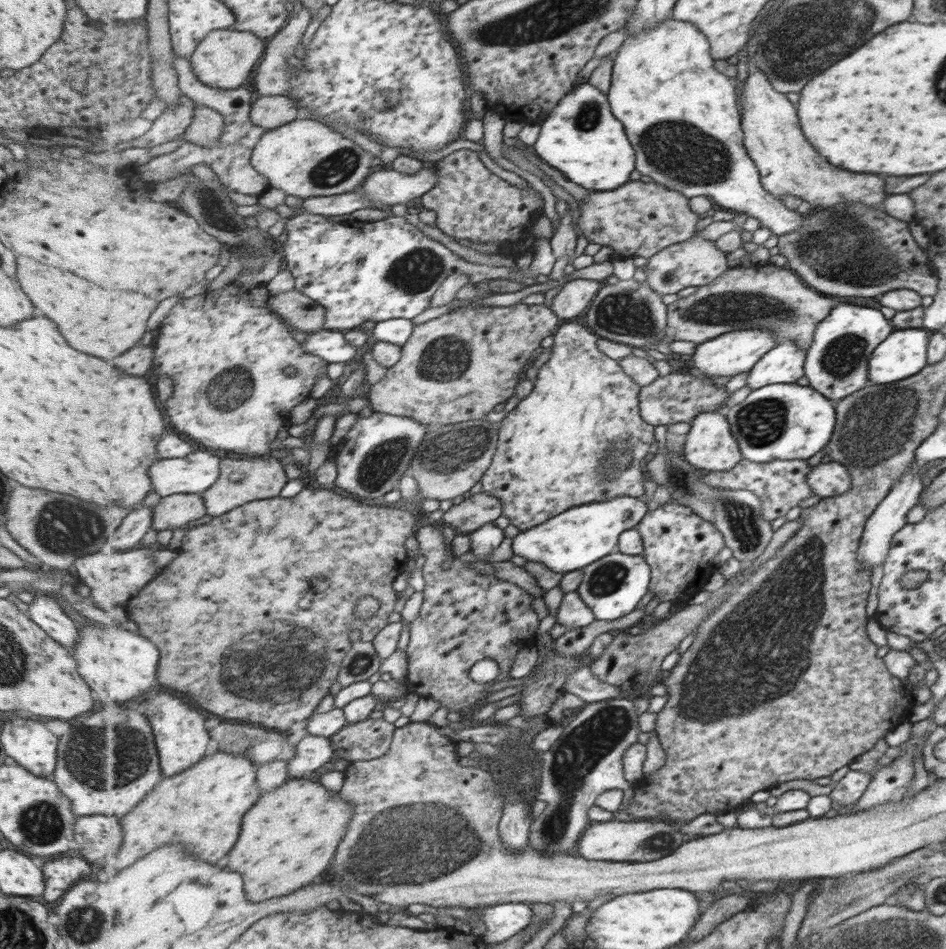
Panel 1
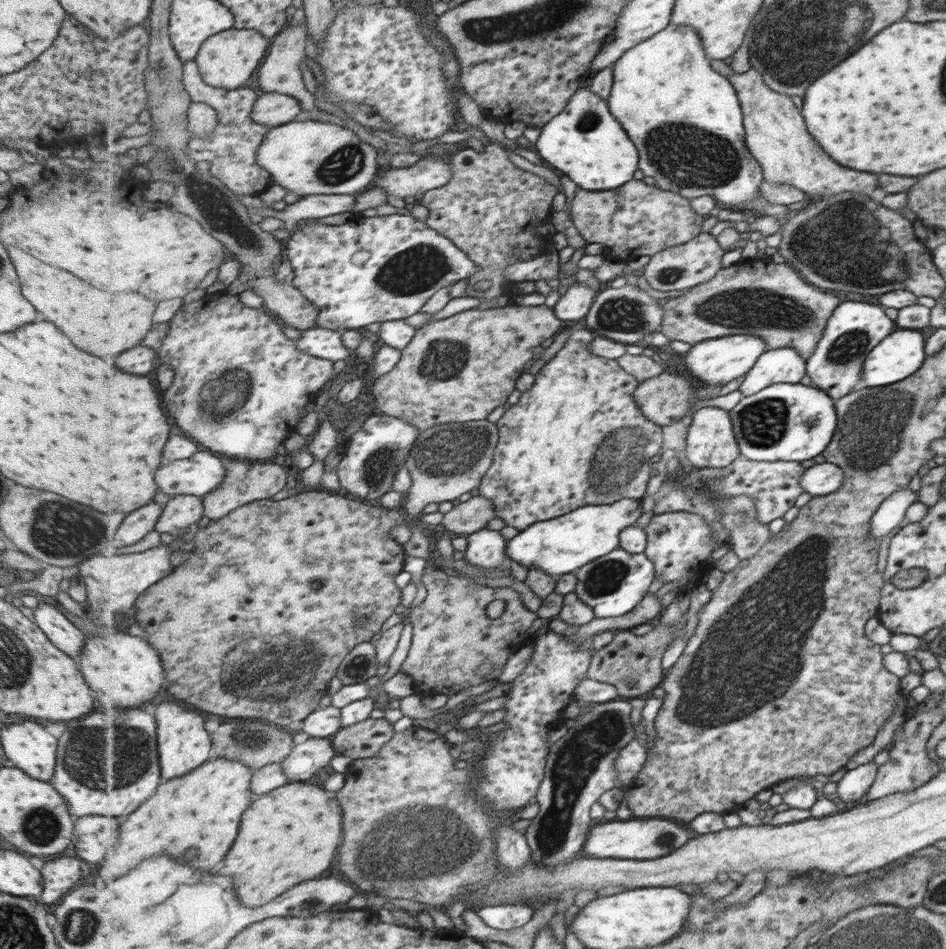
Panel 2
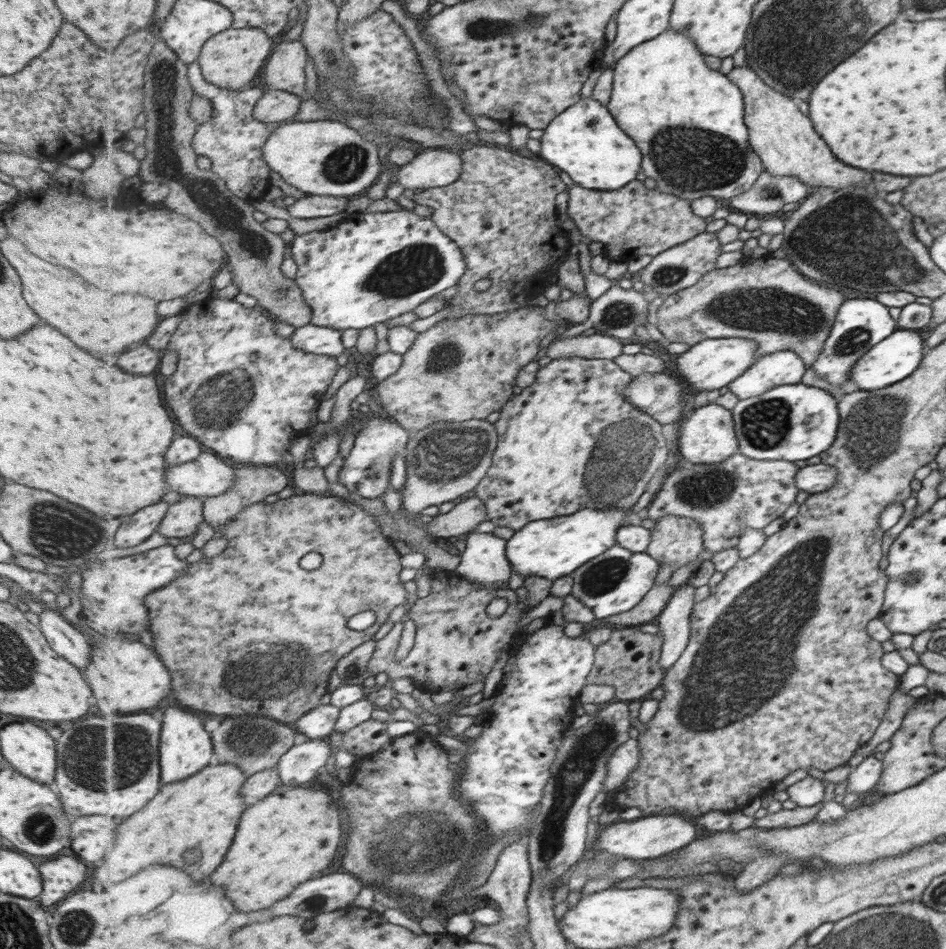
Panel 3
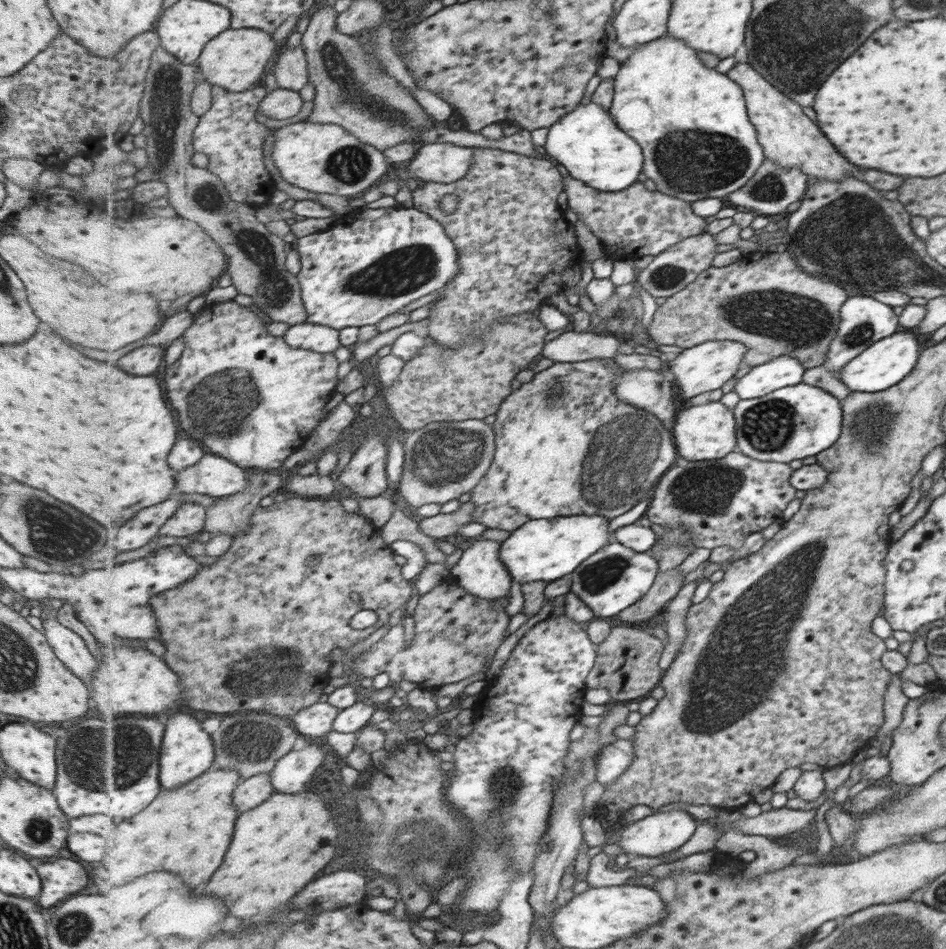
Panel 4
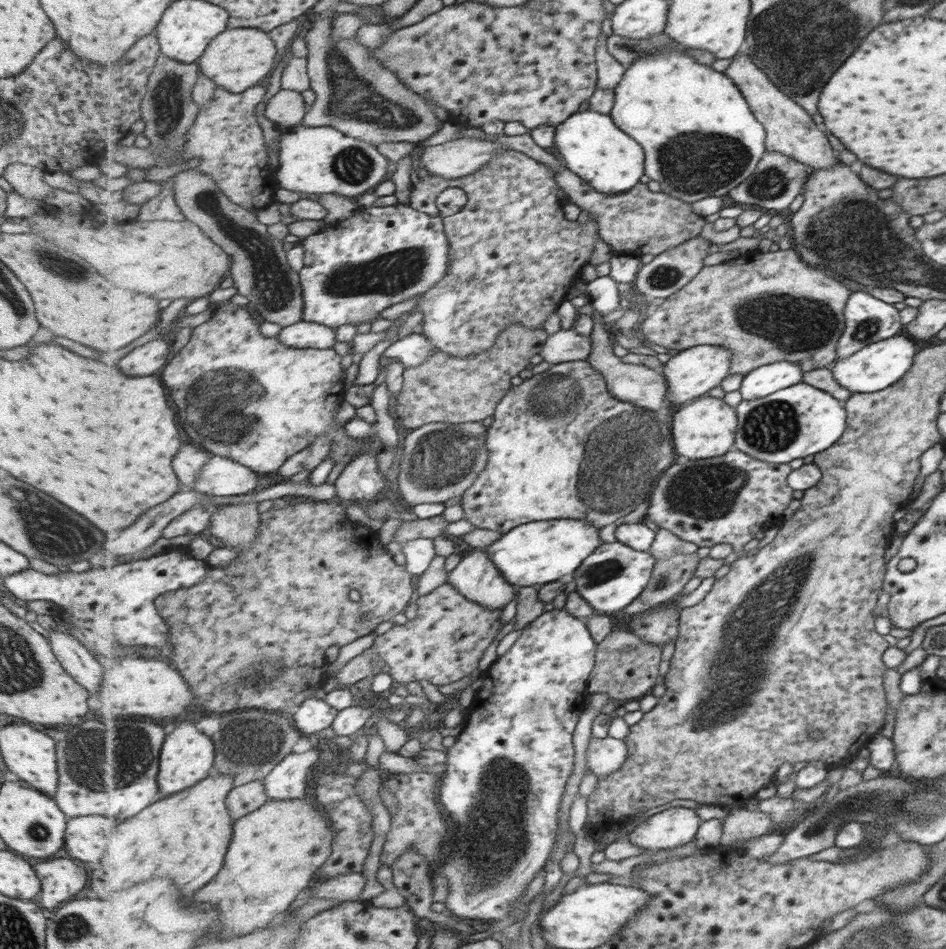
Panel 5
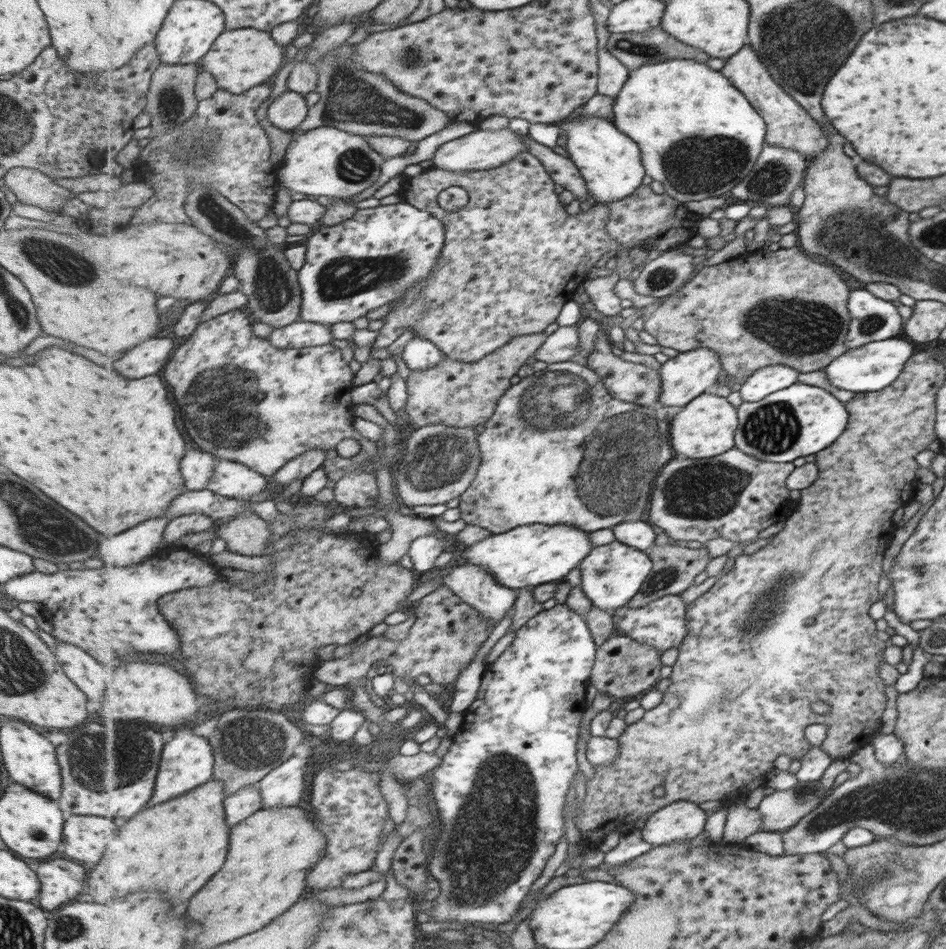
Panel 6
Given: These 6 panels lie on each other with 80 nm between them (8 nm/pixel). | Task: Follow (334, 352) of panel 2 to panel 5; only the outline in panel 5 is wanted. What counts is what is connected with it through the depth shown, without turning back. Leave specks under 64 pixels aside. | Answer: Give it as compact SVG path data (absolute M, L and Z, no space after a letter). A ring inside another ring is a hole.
M301 321L288 327L282 327L277 334L280 341L293 348L333 348L337 344L336 329L330 326Z

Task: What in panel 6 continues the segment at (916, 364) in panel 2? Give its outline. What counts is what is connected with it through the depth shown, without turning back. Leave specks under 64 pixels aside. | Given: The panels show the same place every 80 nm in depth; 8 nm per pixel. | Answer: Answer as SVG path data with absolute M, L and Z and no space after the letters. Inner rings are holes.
M905 338L877 340L865 344L865 348L855 348L855 350L851 348L843 352L841 356L837 356L837 360L833 360L833 364L829 364L829 368L825 368L825 374L833 386L843 390L857 393L881 391L891 386L893 380L899 378L911 352L913 352L913 346L905 342Z

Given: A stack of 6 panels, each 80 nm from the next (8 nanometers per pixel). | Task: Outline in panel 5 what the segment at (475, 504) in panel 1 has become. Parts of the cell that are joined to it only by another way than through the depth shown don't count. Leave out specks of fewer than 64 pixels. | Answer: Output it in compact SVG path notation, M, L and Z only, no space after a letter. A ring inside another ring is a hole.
M445 516L425 518L425 520L414 520L403 522L402 527L397 531L393 542L385 545L386 551L391 555L399 554L406 542L420 538L437 538L445 535L445 528L449 526Z

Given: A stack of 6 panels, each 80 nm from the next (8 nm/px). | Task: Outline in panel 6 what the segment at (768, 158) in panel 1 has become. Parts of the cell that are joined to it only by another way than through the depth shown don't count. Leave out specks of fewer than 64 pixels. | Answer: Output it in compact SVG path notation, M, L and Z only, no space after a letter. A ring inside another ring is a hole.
M747 46L735 56L726 59L726 65L721 72L729 77L737 88L741 88L745 96L749 96L751 105L764 117L768 124L767 142L771 146L796 150L807 162L818 156L822 150L826 150L827 138L823 136L817 122L799 102L793 102L793 98L772 79L769 69L755 48Z

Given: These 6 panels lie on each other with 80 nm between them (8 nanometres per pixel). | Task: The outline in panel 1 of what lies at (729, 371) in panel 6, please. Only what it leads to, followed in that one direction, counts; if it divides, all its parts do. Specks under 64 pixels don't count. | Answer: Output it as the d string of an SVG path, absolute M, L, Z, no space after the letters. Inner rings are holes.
M733 264L711 284L698 287L692 295L668 305L667 332L675 341L686 340L700 345L735 330L769 329L776 336L777 344L793 341L806 352L815 325L829 314L833 304L831 298L805 288L797 276L783 270L783 266L741 268Z

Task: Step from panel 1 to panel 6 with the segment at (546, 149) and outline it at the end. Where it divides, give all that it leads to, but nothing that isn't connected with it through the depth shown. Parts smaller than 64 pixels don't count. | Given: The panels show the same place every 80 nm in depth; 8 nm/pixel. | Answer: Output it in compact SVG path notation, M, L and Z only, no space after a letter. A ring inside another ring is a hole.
M577 117L560 124L566 130L566 150L579 167L589 192L603 204L631 196L647 176L640 144L627 136L611 119L605 117Z

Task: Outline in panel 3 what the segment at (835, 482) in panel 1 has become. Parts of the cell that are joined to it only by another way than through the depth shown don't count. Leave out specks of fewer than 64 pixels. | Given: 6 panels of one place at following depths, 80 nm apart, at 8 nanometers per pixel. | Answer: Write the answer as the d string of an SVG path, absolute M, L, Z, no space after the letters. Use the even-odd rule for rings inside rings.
M819 463L806 465L799 469L795 477L795 485L799 486L803 495L815 495L829 490L835 483L837 470L833 466Z

